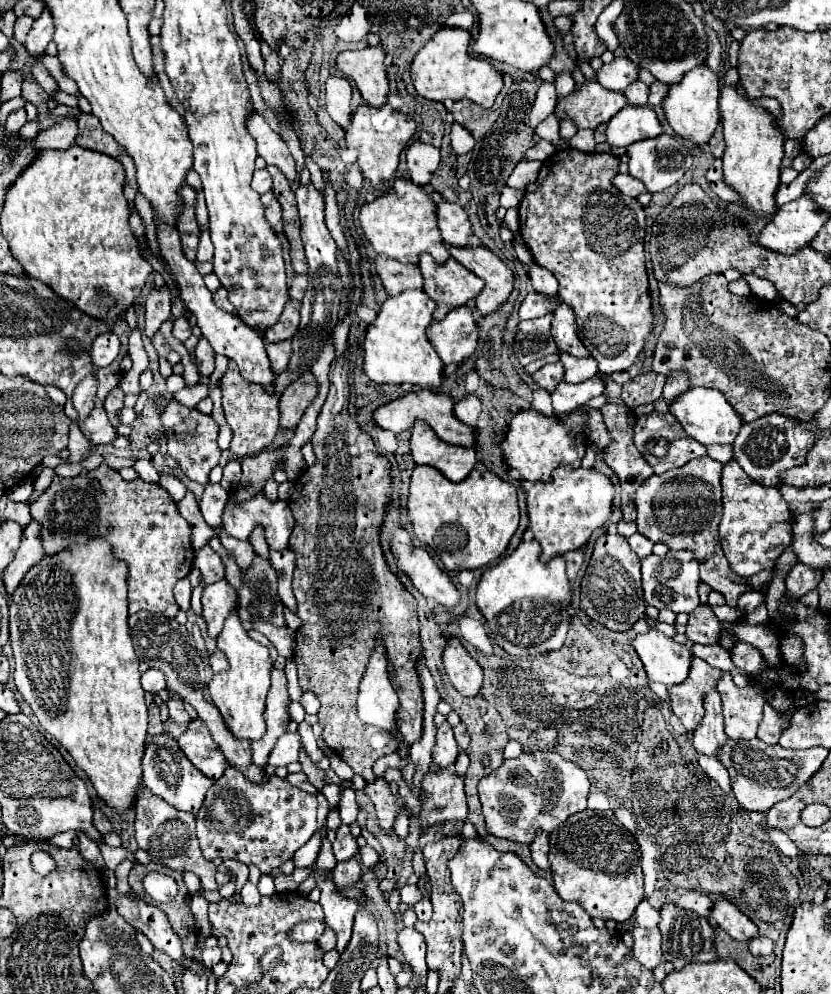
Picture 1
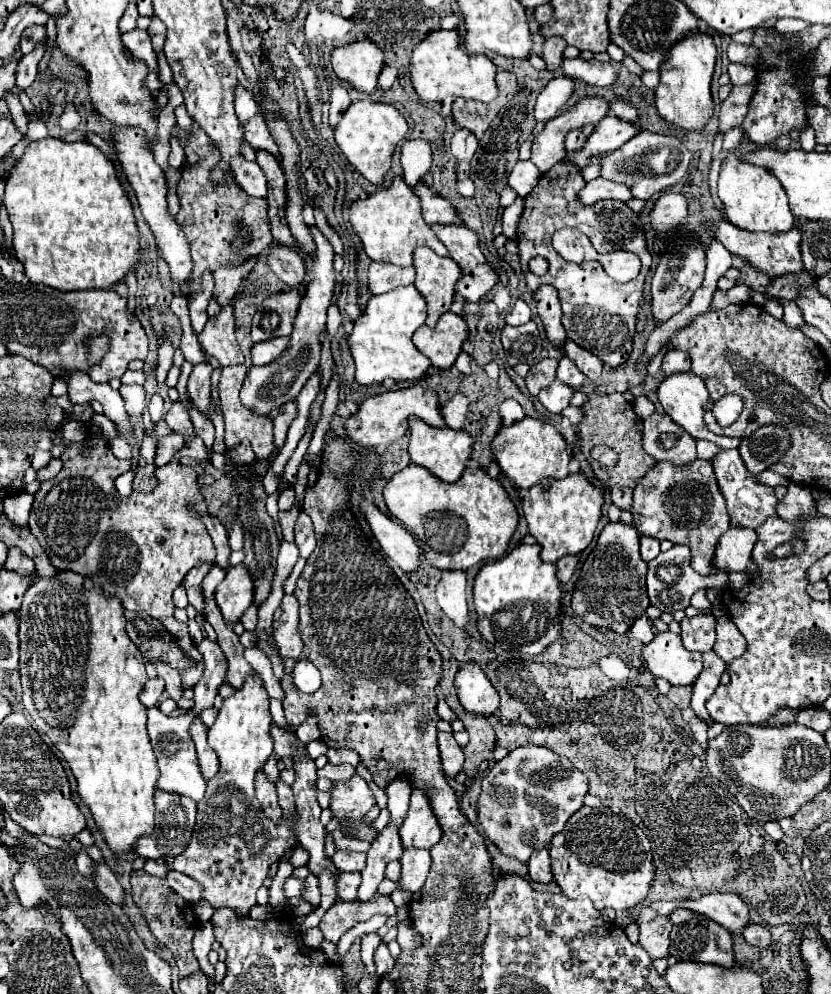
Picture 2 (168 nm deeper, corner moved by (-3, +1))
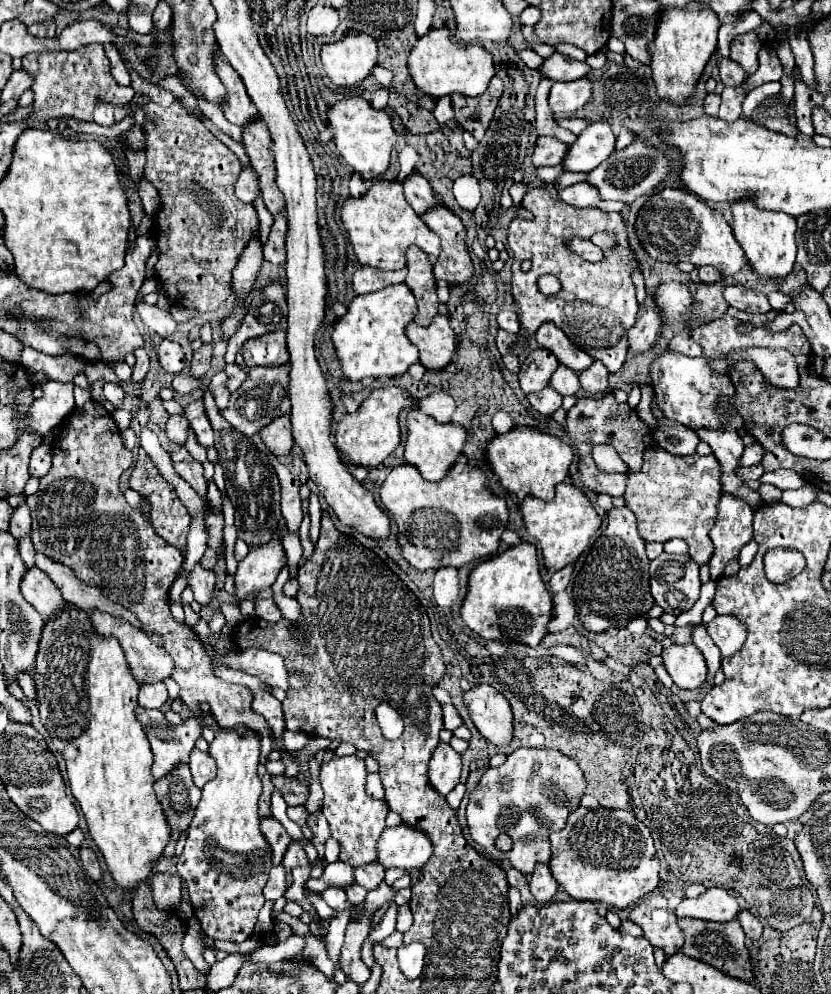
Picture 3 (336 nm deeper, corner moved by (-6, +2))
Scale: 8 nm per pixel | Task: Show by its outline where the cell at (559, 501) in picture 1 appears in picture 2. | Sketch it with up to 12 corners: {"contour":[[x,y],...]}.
{"contour":[[581,472],[523,498],[543,562],[583,552],[603,490]]}

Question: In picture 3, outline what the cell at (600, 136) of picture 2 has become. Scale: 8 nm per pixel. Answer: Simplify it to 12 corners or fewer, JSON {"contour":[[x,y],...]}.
{"contour":[[610,123],[588,125],[570,145],[566,171],[590,173],[616,147]]}

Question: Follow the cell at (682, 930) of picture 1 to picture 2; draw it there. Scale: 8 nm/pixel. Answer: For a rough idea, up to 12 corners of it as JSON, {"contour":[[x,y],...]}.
{"contour":[[691,910],[671,916],[675,960],[735,966],[733,936]]}

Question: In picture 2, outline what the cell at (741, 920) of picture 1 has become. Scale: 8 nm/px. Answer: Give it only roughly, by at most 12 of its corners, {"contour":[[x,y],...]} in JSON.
{"contour":[[713,892],[683,908],[711,918],[729,932],[749,924],[747,904]]}

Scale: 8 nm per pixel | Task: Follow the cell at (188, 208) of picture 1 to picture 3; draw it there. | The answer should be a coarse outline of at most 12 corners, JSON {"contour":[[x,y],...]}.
{"contour":[[180,103],[142,125],[172,305],[224,303],[258,229],[238,157]]}

